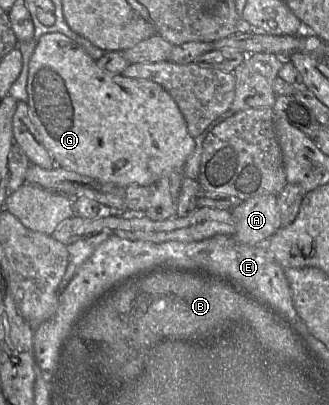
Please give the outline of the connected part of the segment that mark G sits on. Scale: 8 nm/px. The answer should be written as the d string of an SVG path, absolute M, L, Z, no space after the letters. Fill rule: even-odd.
M61 33L43 34L37 41L28 65L26 84L27 107L29 118L33 123L39 140L54 159L57 167L92 177L104 183L119 186L151 186L163 176L183 169L188 157L195 150L195 138L192 137L178 105L159 84L147 79L134 79L123 74L112 74L99 68L97 62L76 42Z

